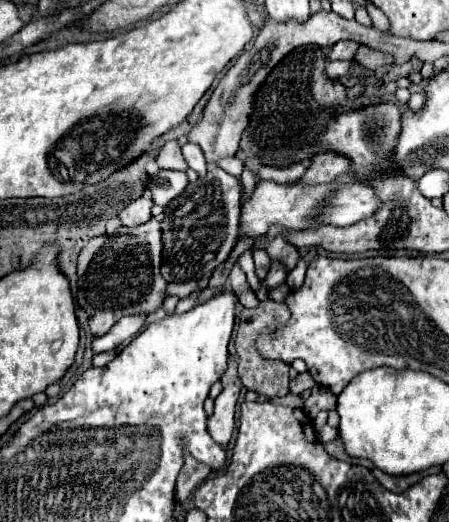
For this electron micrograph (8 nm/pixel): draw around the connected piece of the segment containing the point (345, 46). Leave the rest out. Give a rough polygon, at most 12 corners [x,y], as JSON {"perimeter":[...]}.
{"perimeter":[[339,41],[327,55],[329,61],[353,59],[359,43]]}

